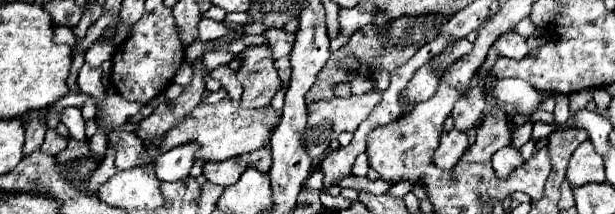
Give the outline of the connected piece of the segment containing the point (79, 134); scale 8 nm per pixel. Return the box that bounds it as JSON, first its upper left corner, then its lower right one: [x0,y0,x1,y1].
[60,108,84,140]

